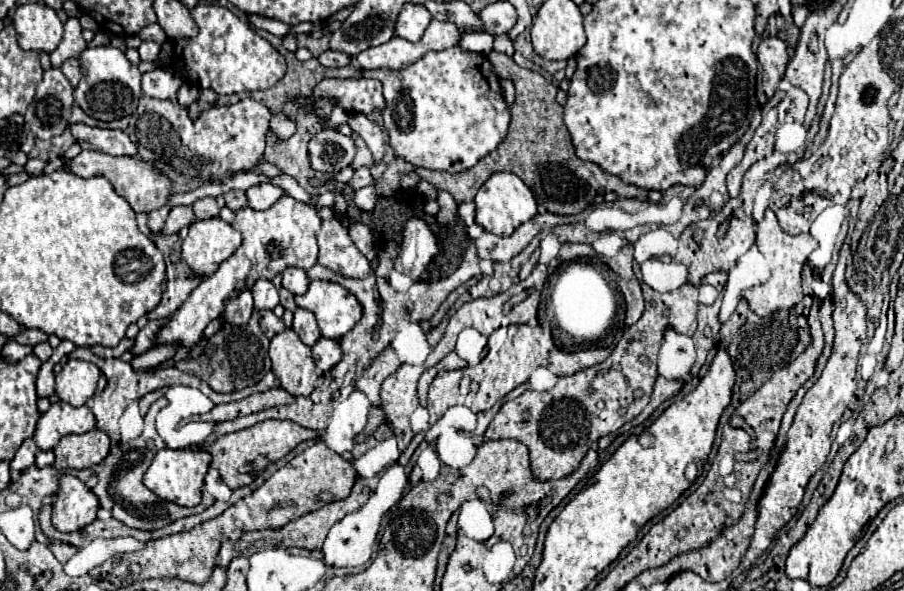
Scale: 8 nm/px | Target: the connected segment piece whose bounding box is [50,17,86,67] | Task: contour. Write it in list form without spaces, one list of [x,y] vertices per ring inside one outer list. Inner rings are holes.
[[[70,17],[64,23],[64,37],[60,45],[50,53],[50,63],[52,67],[60,67],[66,59],[78,59],[84,49],[86,49],[86,41],[82,37],[82,27],[76,17]]]

